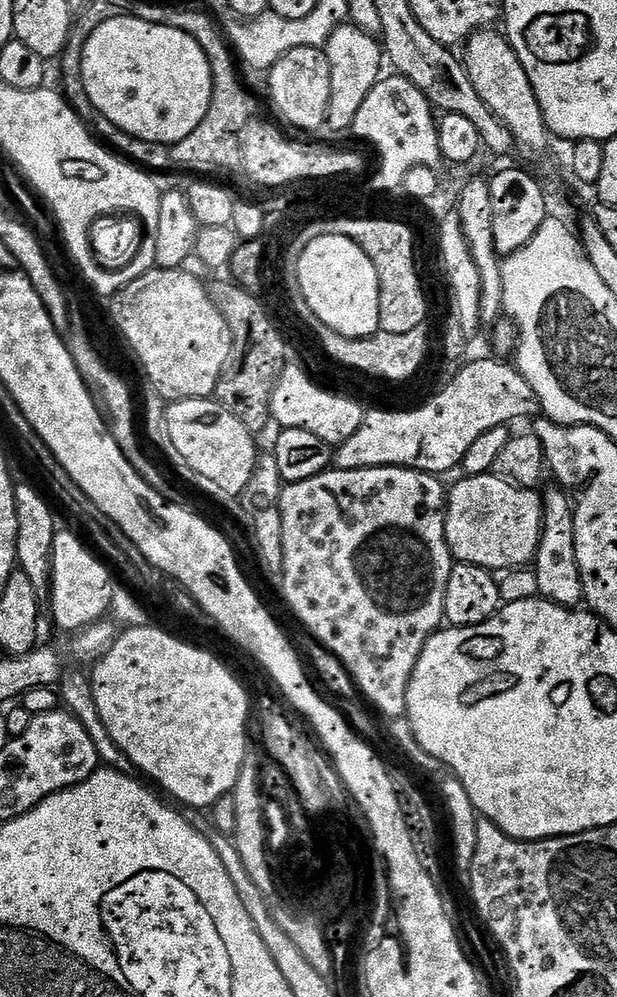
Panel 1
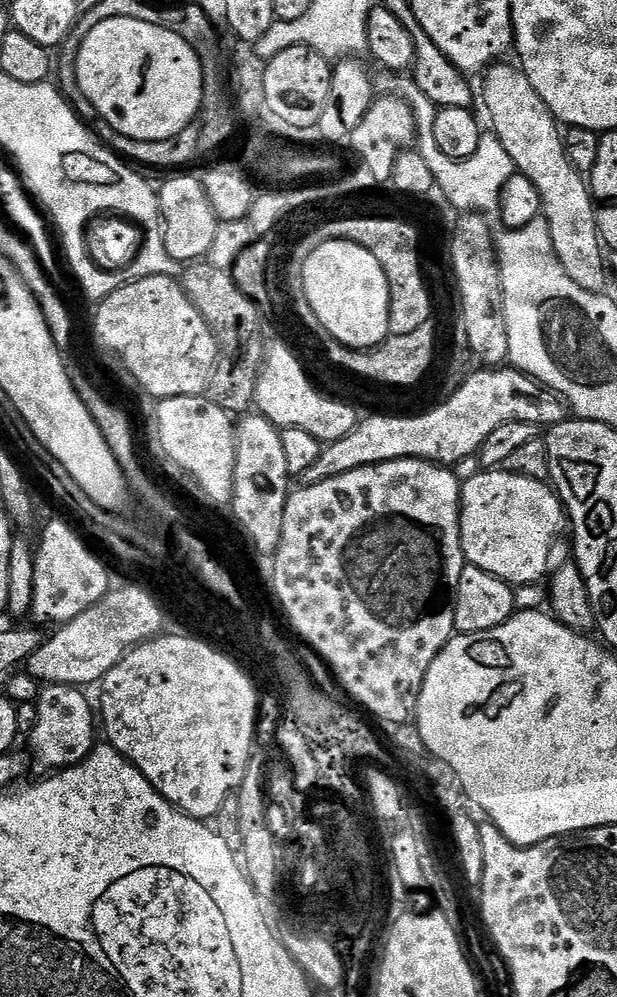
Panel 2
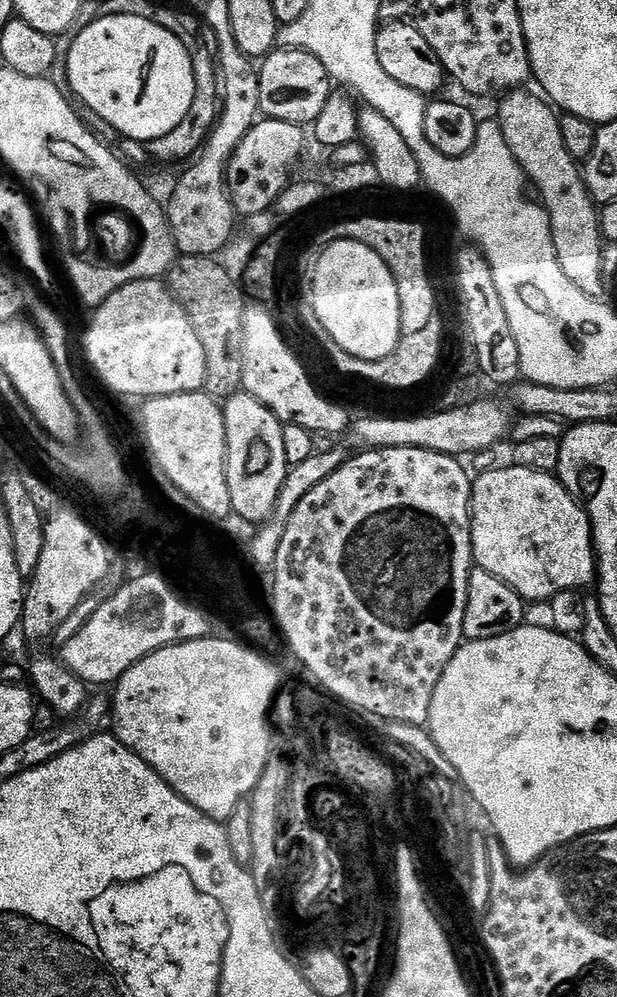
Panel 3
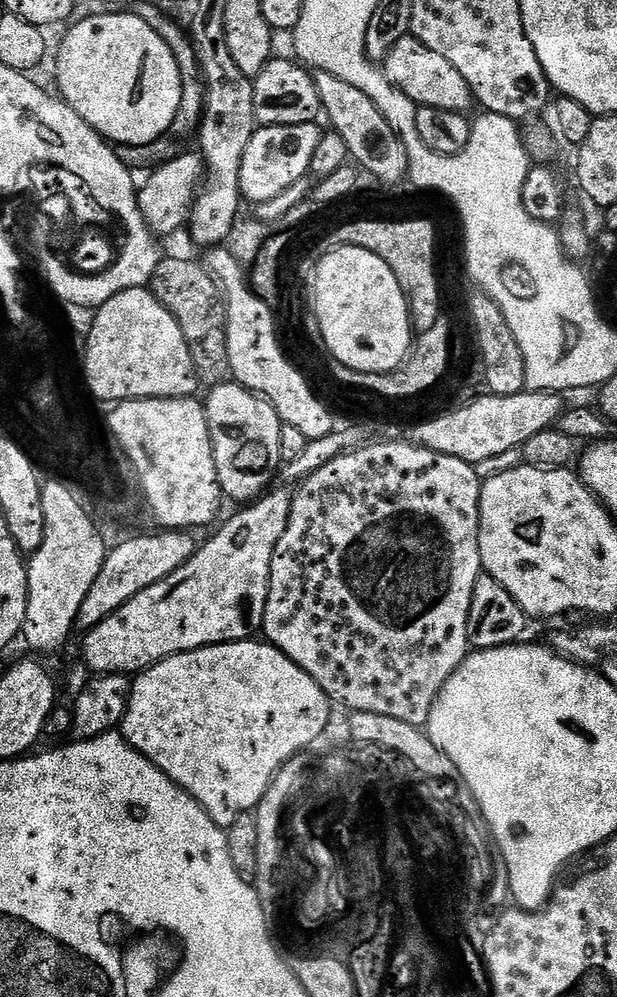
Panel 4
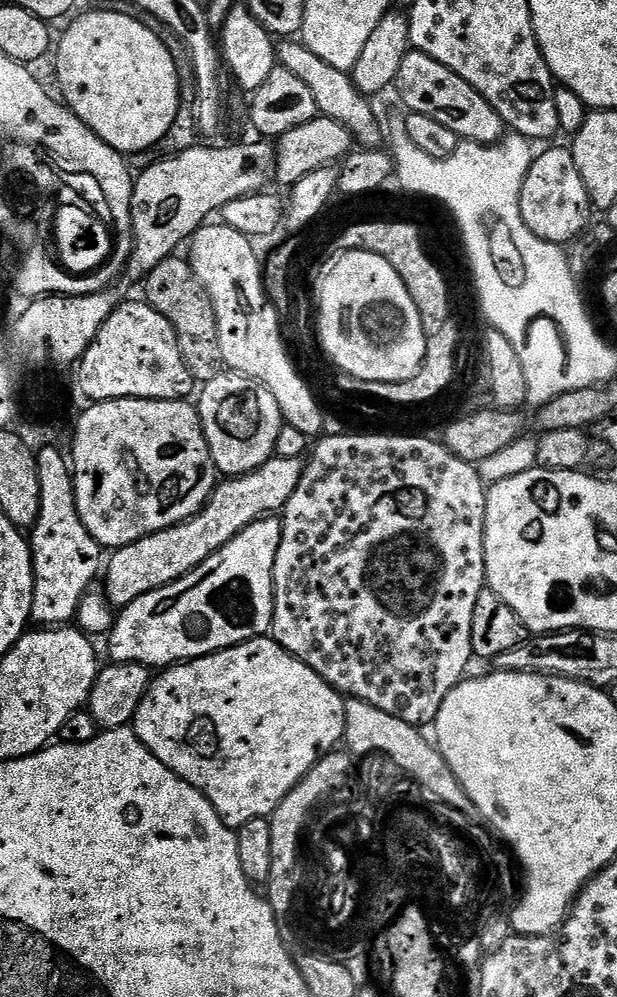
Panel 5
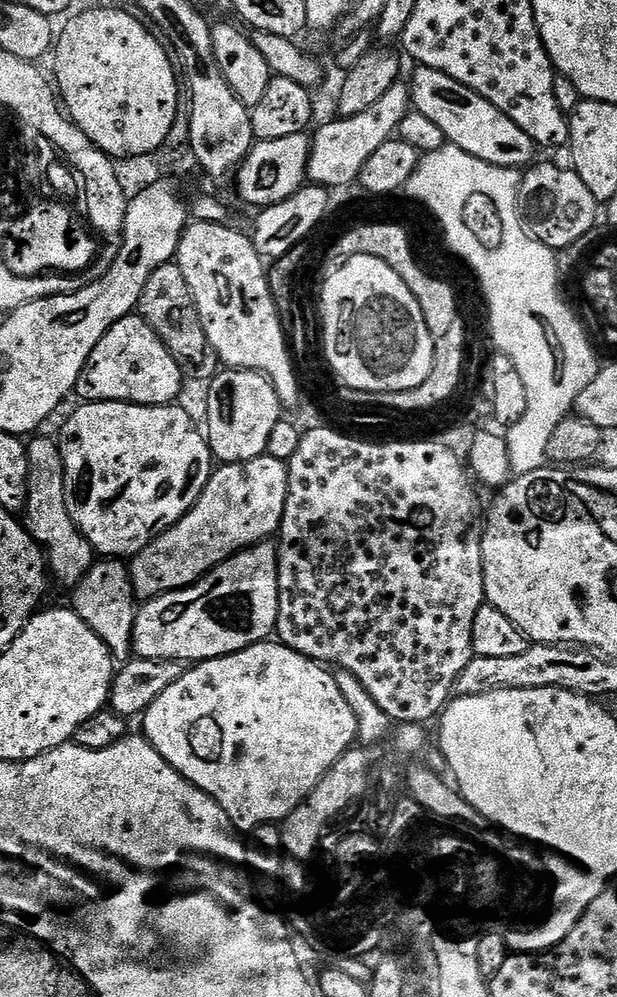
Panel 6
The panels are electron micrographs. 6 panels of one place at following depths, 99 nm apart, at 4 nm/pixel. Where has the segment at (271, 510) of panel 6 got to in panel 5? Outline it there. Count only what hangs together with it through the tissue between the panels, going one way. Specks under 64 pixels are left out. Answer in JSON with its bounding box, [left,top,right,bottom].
[102,455,305,609]

